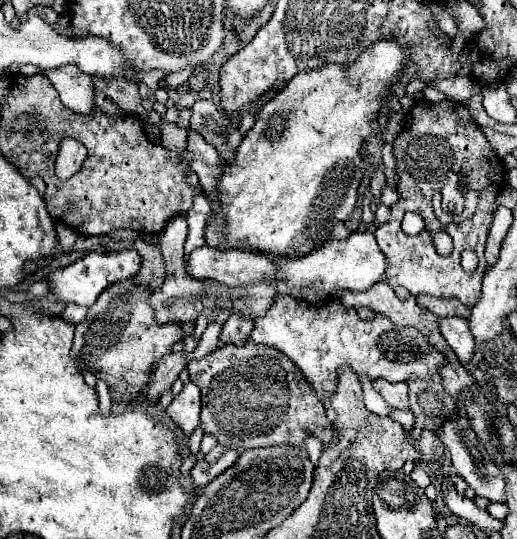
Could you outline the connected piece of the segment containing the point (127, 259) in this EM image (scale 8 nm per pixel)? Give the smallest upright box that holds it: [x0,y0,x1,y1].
[48,250,142,306]

